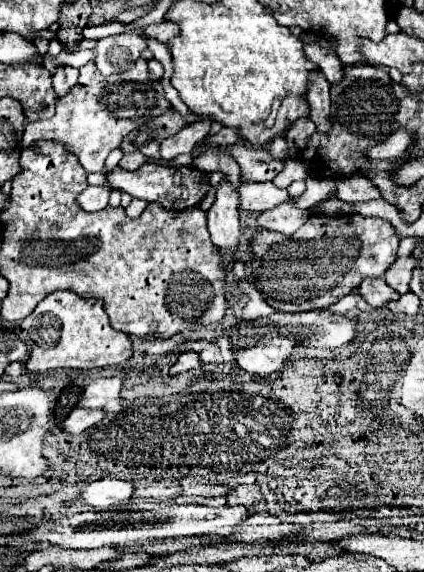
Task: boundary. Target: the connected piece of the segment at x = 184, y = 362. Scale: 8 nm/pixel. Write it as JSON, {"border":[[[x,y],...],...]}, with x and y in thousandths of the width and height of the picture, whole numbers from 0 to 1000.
{"border":[[[453,612],[429,615],[429,619],[420,619],[420,629],[401,640],[401,657],[415,657],[425,650],[439,650],[439,647],[453,647],[467,640],[472,640],[472,626],[462,615],[453,615]]]}

